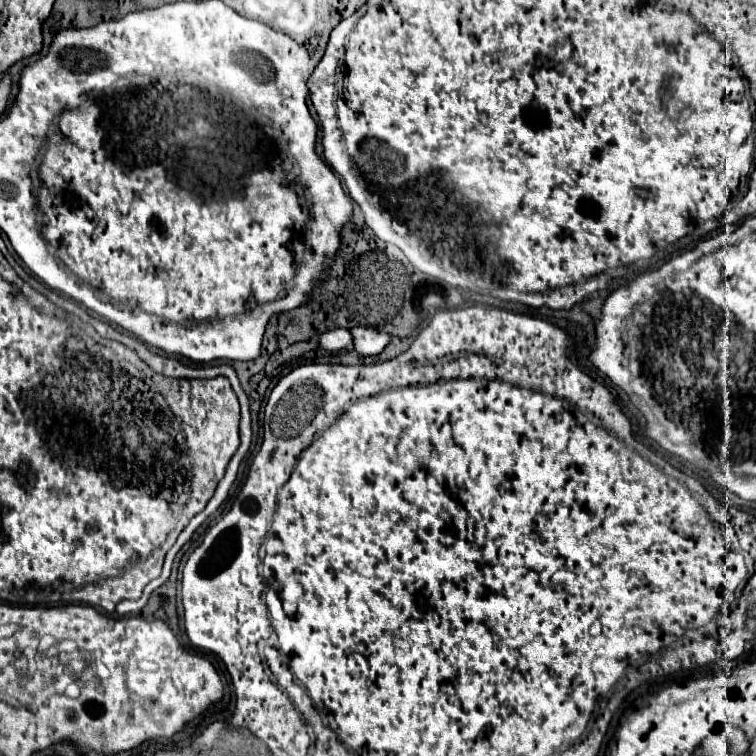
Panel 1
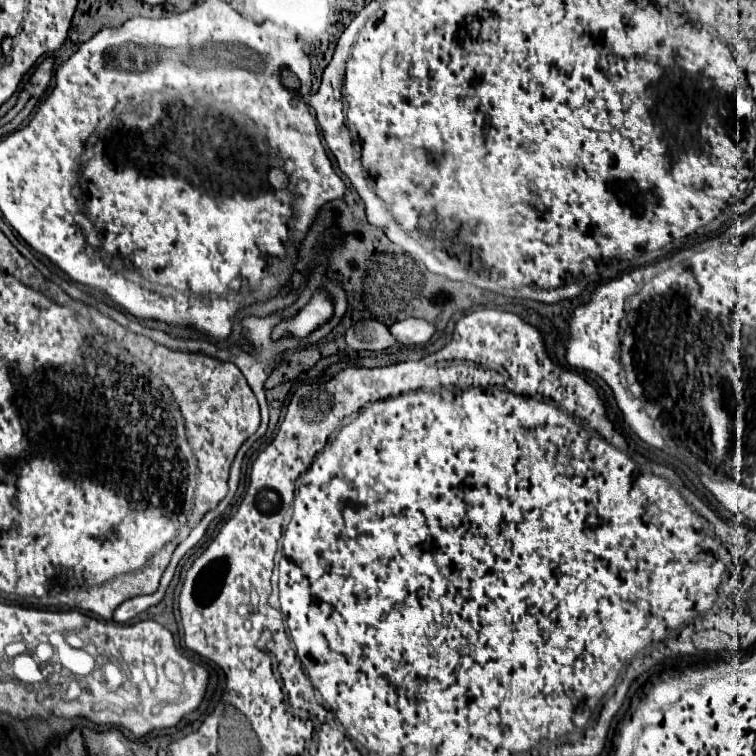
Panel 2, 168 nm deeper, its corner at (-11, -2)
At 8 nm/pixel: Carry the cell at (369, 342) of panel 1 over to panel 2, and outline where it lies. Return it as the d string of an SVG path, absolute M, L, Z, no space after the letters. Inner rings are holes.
M407 318L403 322L395 322L393 326L389 326L389 332L397 340L397 344L417 346L417 344L425 344L433 336L435 326L419 318Z

